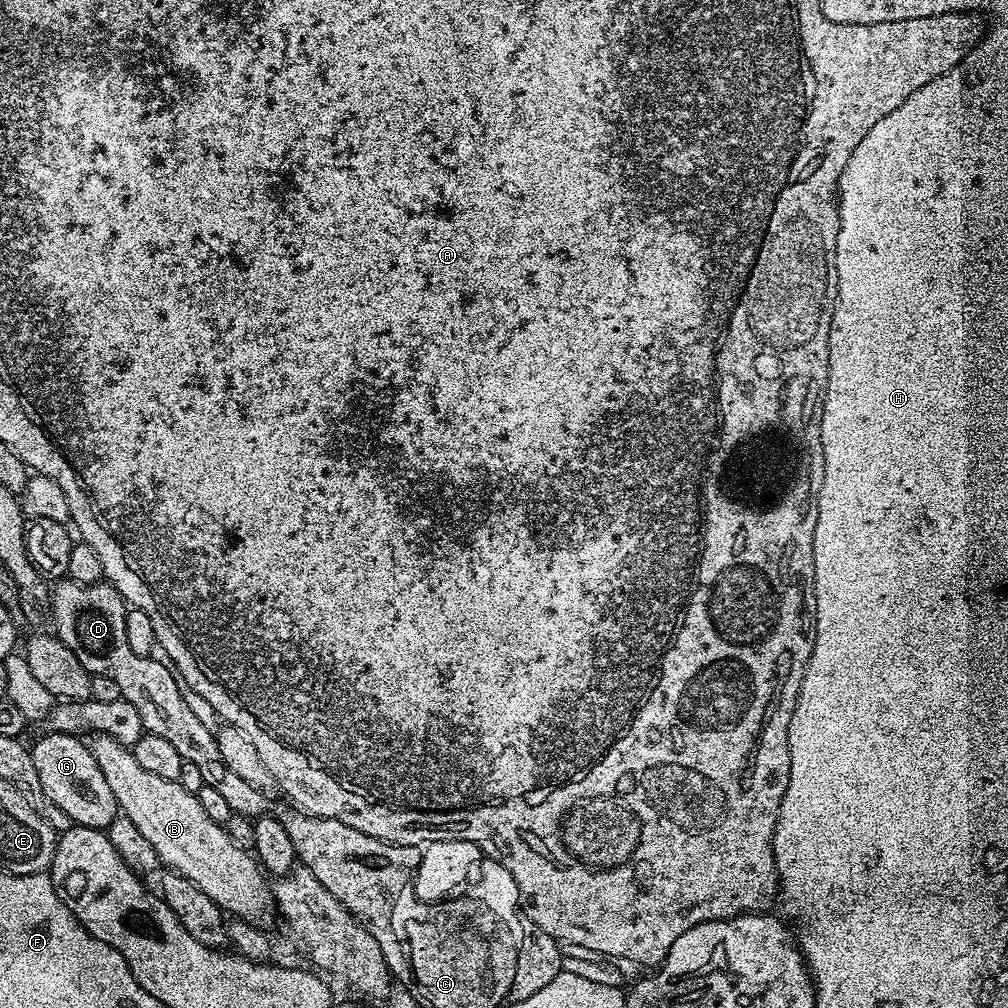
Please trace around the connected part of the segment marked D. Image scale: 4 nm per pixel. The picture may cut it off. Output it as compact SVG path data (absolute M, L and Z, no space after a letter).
M62 578L55 584L53 592L52 589L50 592L55 635L74 651L89 675L104 676L118 683L121 699L130 702L130 706L137 710L145 732L164 738L173 744L184 762L195 764L204 784L213 787L229 803L235 815L253 818L267 815L271 811L271 797L226 766L213 729L195 717L178 690L177 675L173 669L165 661L156 660L157 657L136 655L130 649L125 620L128 606L122 595L106 582L84 585Z

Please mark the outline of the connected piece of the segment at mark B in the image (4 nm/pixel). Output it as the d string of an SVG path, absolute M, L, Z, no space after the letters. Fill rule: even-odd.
M93 735L90 747L94 754L94 762L98 762L98 770L102 770L102 775L110 785L110 791L114 793L117 809L126 818L130 818L134 826L138 826L138 830L150 841L150 846L154 846L154 854L158 854L165 869L182 874L182 878L190 878L190 882L194 882L194 886L198 886L198 890L202 890L202 894L206 894L206 898L210 898L220 907L220 911L229 917L257 930L268 926L264 924L270 923L272 916L274 920L274 901L264 869L260 867L253 853L238 850L238 846L230 842L223 826L206 815L206 810L202 810L199 795L187 792L179 780L158 778L158 774L150 774L150 770L142 770L142 766L138 766L138 758L134 758L131 747L118 743L114 738Z

